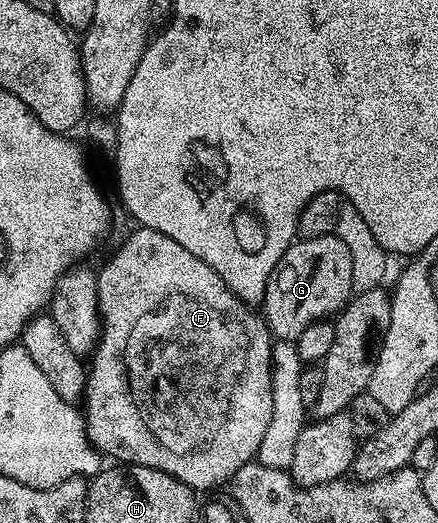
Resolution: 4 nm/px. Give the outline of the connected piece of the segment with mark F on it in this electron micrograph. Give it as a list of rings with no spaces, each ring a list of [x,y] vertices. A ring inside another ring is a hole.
[[[134,228],[134,233],[114,251],[109,257],[109,262],[102,269],[96,270],[97,275],[97,310],[101,312],[101,335],[97,338],[97,344],[91,354],[91,360],[87,365],[87,376],[85,378],[85,396],[83,398],[83,416],[85,418],[85,434],[89,436],[89,442],[98,453],[106,458],[114,457],[114,462],[121,465],[142,465],[143,467],[151,467],[163,471],[167,475],[171,475],[175,479],[179,479],[183,483],[187,483],[195,491],[201,489],[213,489],[216,485],[224,486],[235,475],[235,471],[239,471],[239,467],[243,467],[248,461],[254,460],[259,451],[259,443],[263,441],[263,435],[267,433],[267,423],[271,423],[271,375],[273,374],[273,360],[271,359],[271,351],[273,350],[274,338],[271,336],[269,327],[265,323],[265,318],[256,308],[250,307],[245,302],[239,300],[231,290],[227,287],[227,283],[223,283],[223,279],[219,279],[219,275],[215,275],[215,271],[211,271],[211,267],[207,267],[207,263],[203,263],[203,259],[195,259],[195,255],[191,255],[191,251],[187,251],[187,247],[179,247],[179,243],[175,243],[175,239],[167,239],[167,235],[163,235],[163,231],[158,229]]]

